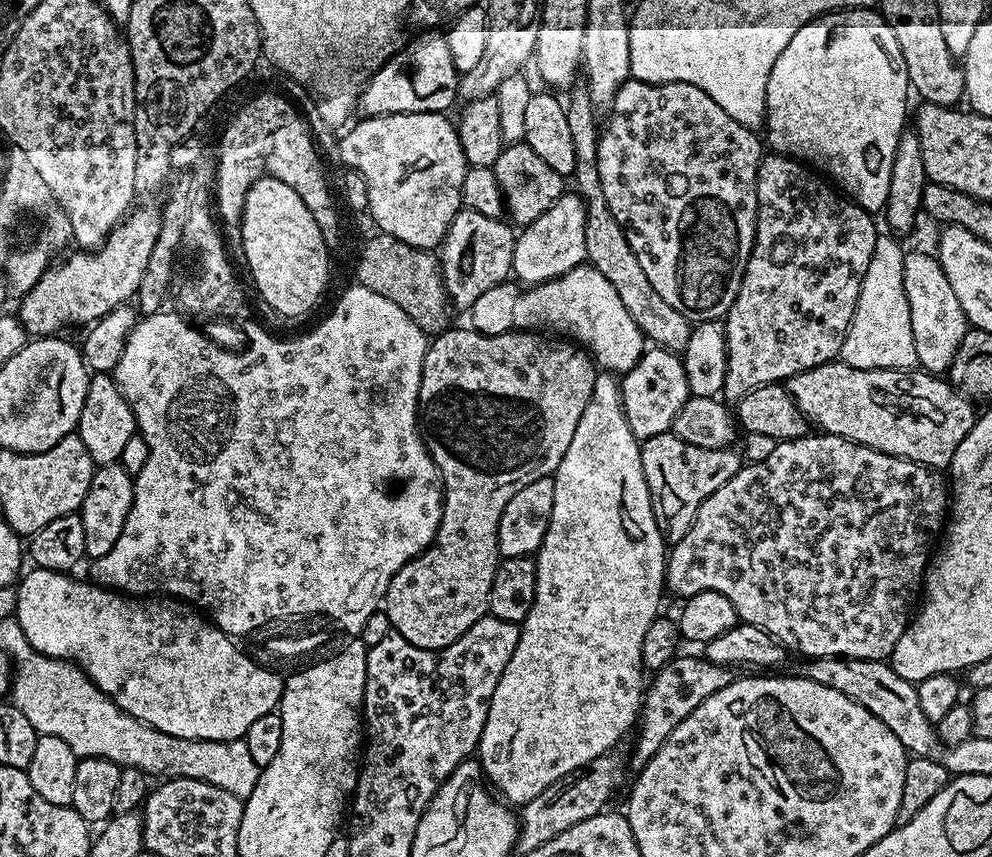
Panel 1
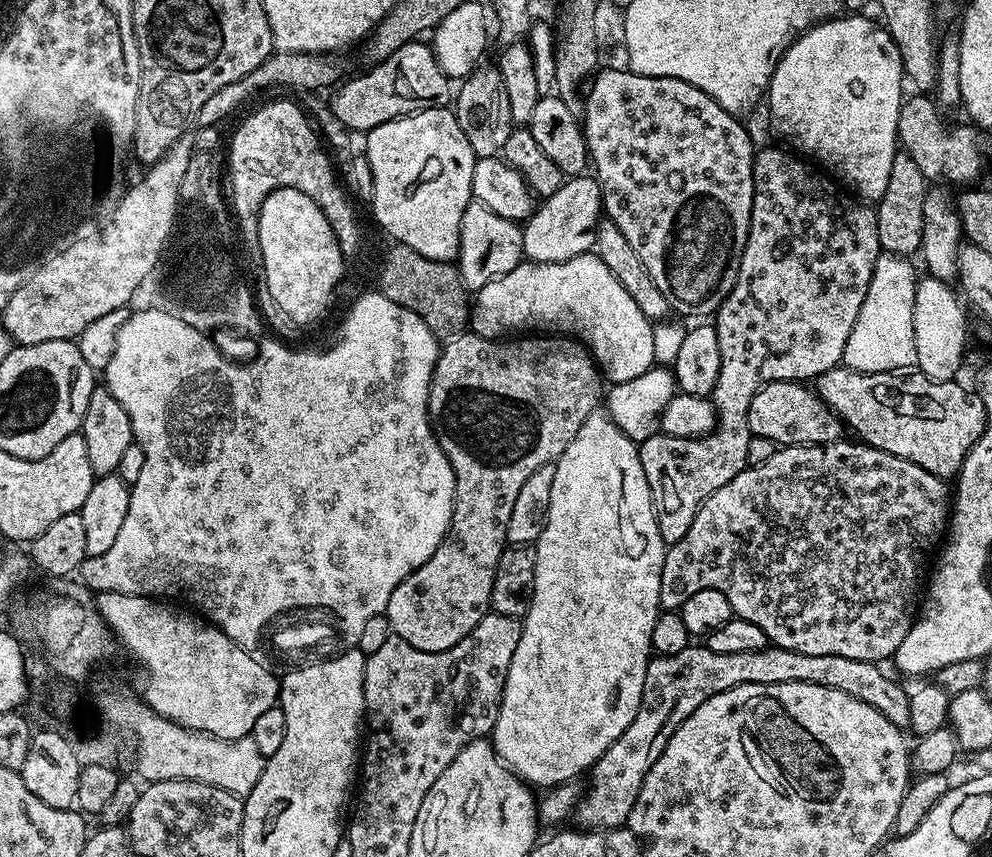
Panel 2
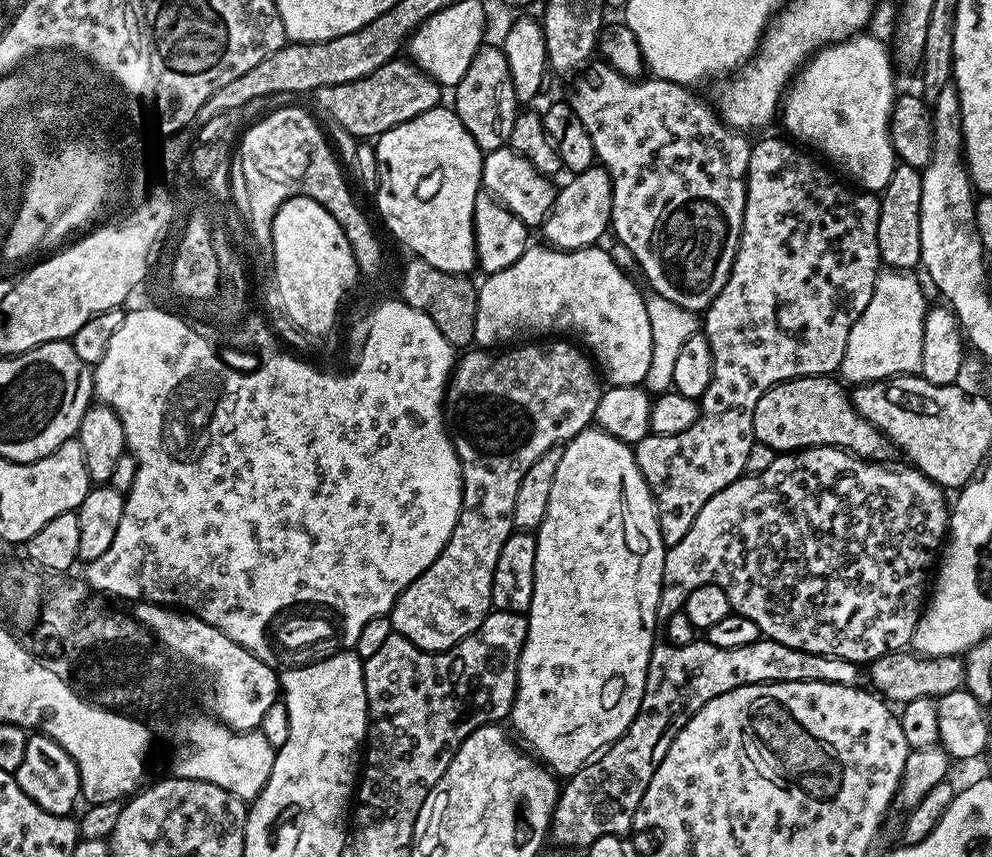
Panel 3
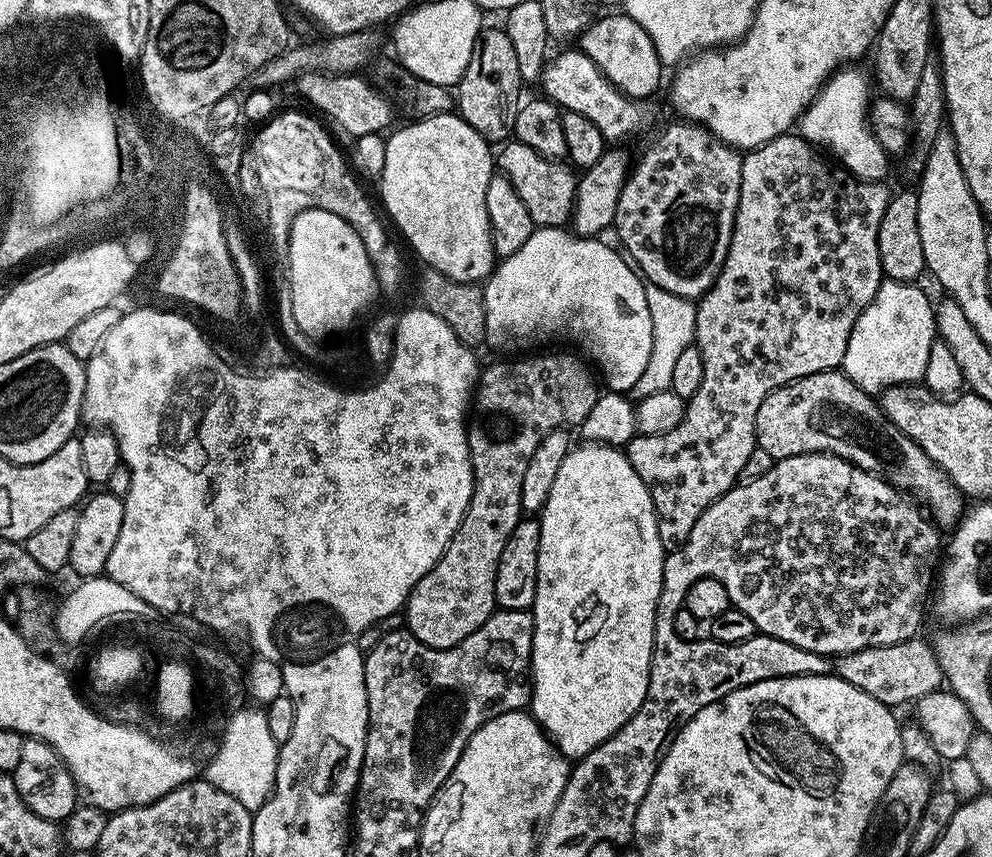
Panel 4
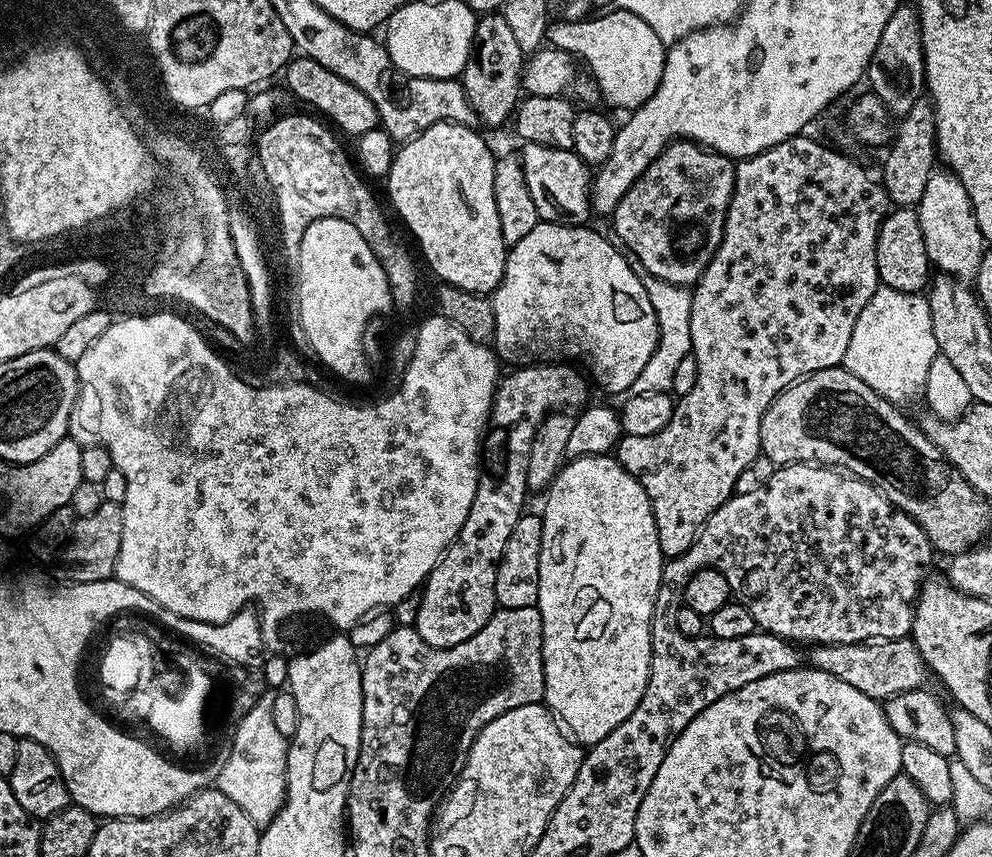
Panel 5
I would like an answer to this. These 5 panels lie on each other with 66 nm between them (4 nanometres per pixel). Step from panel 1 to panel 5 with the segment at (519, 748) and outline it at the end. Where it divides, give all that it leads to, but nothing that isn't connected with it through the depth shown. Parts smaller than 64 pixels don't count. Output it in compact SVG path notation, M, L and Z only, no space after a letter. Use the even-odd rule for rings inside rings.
M615 455L579 456L577 460L568 460L559 474L548 485L544 498L542 554L538 558L538 602L536 603L536 607L540 609L542 638L544 639L542 642L542 658L544 659L543 703L547 705L557 721L581 745L591 746L598 743L602 738L606 738L606 734L610 734L610 730L622 726L622 722L626 722L626 718L630 718L630 714L634 714L634 706L638 706L638 702L646 690L648 671L652 661L652 615L654 614L654 602L658 594L658 586L666 558L658 546L658 530L654 522L650 498L646 494L646 490L642 490L640 481L635 476L631 476L616 461Z

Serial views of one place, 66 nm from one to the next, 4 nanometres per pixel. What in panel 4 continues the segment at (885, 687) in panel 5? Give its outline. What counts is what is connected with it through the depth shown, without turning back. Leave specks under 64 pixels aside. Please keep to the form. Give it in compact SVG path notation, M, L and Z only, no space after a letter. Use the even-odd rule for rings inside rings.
M913 638L896 642L894 645L874 646L854 653L837 655L834 660L835 675L850 682L850 686L858 686L858 690L866 690L870 698L878 698L878 702L883 704L915 705L916 701L926 694L941 691L945 683L944 671L933 645L920 639Z

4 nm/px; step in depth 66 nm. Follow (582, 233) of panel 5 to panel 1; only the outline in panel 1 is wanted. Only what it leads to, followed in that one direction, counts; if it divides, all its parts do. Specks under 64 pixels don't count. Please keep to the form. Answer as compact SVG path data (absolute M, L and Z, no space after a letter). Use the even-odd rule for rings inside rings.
M588 262L579 264L574 270L541 284L523 288L519 283L505 282L494 286L486 290L486 294L482 294L478 302L472 304L470 315L472 315L471 327L487 336L497 336L513 330L535 330L541 334L555 334L557 337L567 338L581 346L586 345L593 361L608 374L629 372L646 351L646 337L622 304L614 286L606 280L606 275L599 273Z

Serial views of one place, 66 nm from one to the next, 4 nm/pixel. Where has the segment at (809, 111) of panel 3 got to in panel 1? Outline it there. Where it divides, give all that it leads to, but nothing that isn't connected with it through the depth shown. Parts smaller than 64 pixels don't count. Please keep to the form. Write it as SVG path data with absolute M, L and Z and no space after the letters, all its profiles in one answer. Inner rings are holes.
M845 8L838 12L830 12L812 20L778 54L778 62L774 62L774 70L770 70L770 82L766 82L766 133L772 143L771 151L781 156L793 157L813 169L819 170L829 181L834 182L837 189L842 190L843 195L852 200L858 206L873 214L883 213L886 206L886 198L890 194L890 170L894 166L894 150L898 150L898 138L905 131L904 119L909 119L908 96L910 97L910 85L906 74L906 62L902 62L902 50L898 50L898 41L894 39L894 30L884 21L879 11L867 8Z

